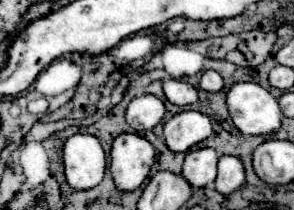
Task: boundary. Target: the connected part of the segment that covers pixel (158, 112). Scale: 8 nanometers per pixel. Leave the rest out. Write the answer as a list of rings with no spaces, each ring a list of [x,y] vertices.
[[[144,94],[134,98],[128,104],[126,110],[126,122],[136,130],[136,132],[144,132],[144,130],[152,130],[166,114],[164,102],[156,96]]]

